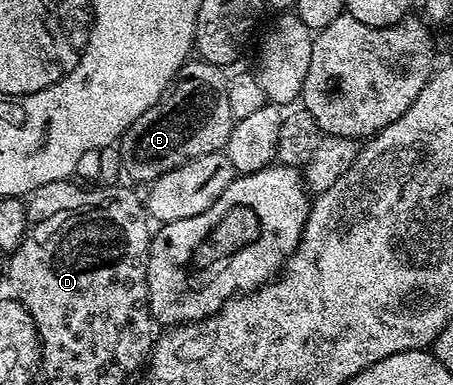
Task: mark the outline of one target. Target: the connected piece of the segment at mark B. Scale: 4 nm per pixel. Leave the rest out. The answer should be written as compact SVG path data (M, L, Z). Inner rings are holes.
M200 60L186 61L163 96L119 139L124 173L137 182L151 184L161 174L181 166L192 158L224 151L233 131L231 103L227 100L226 71Z

